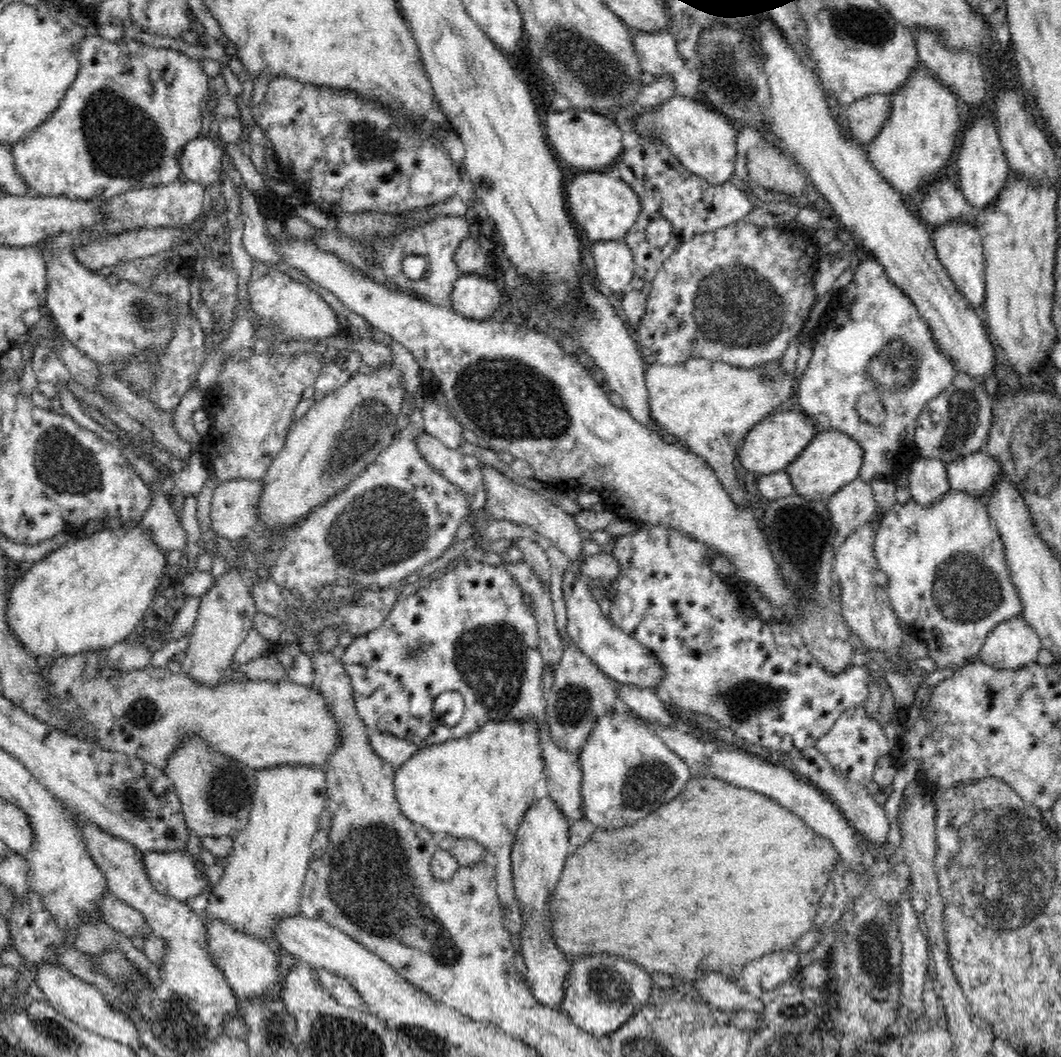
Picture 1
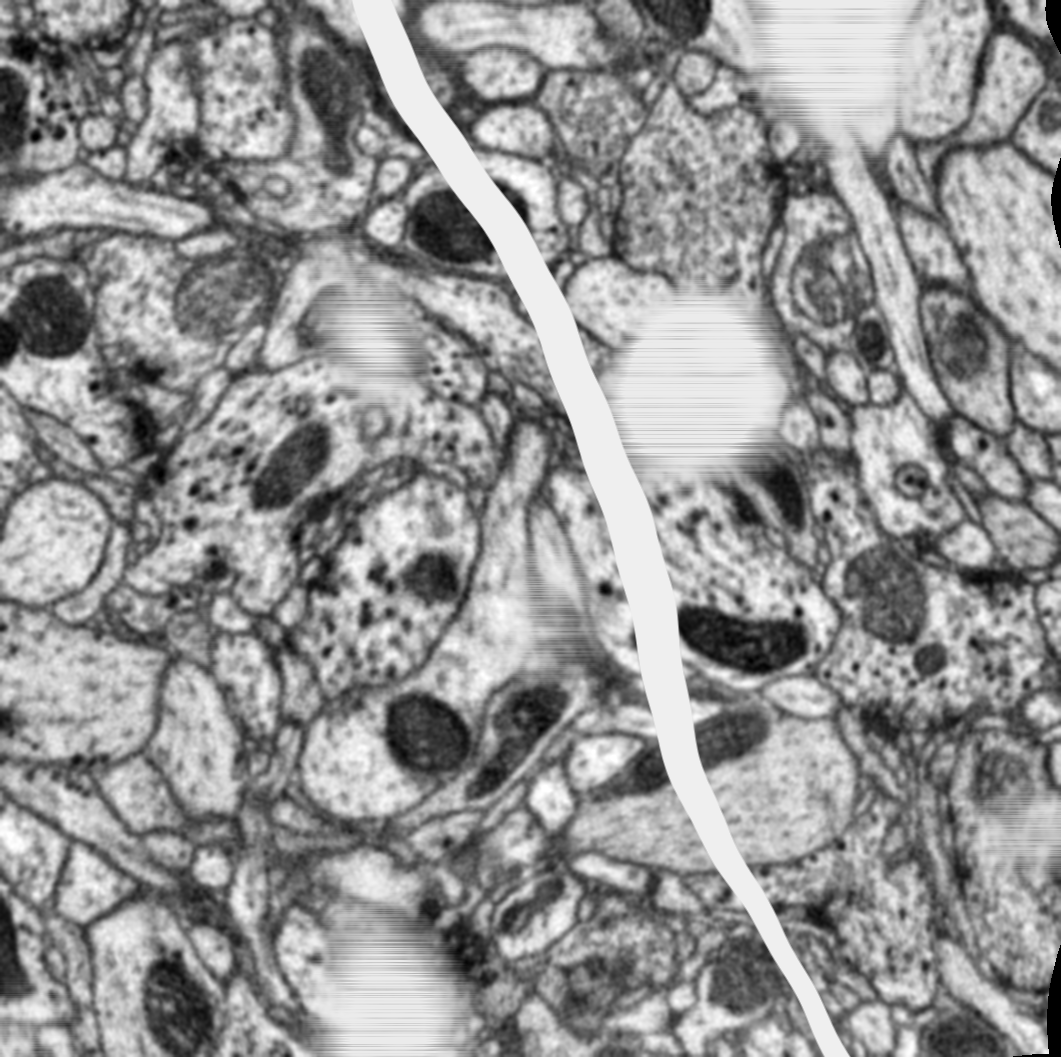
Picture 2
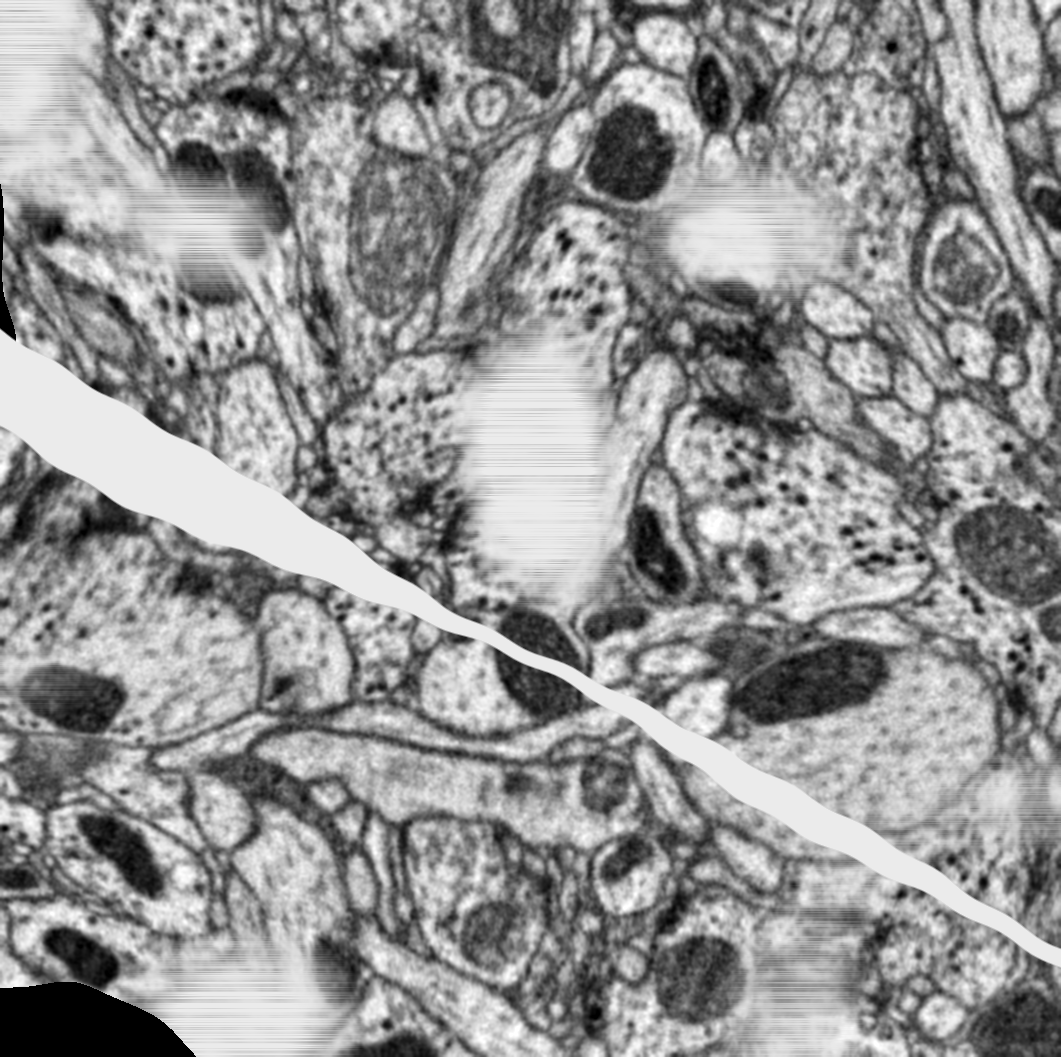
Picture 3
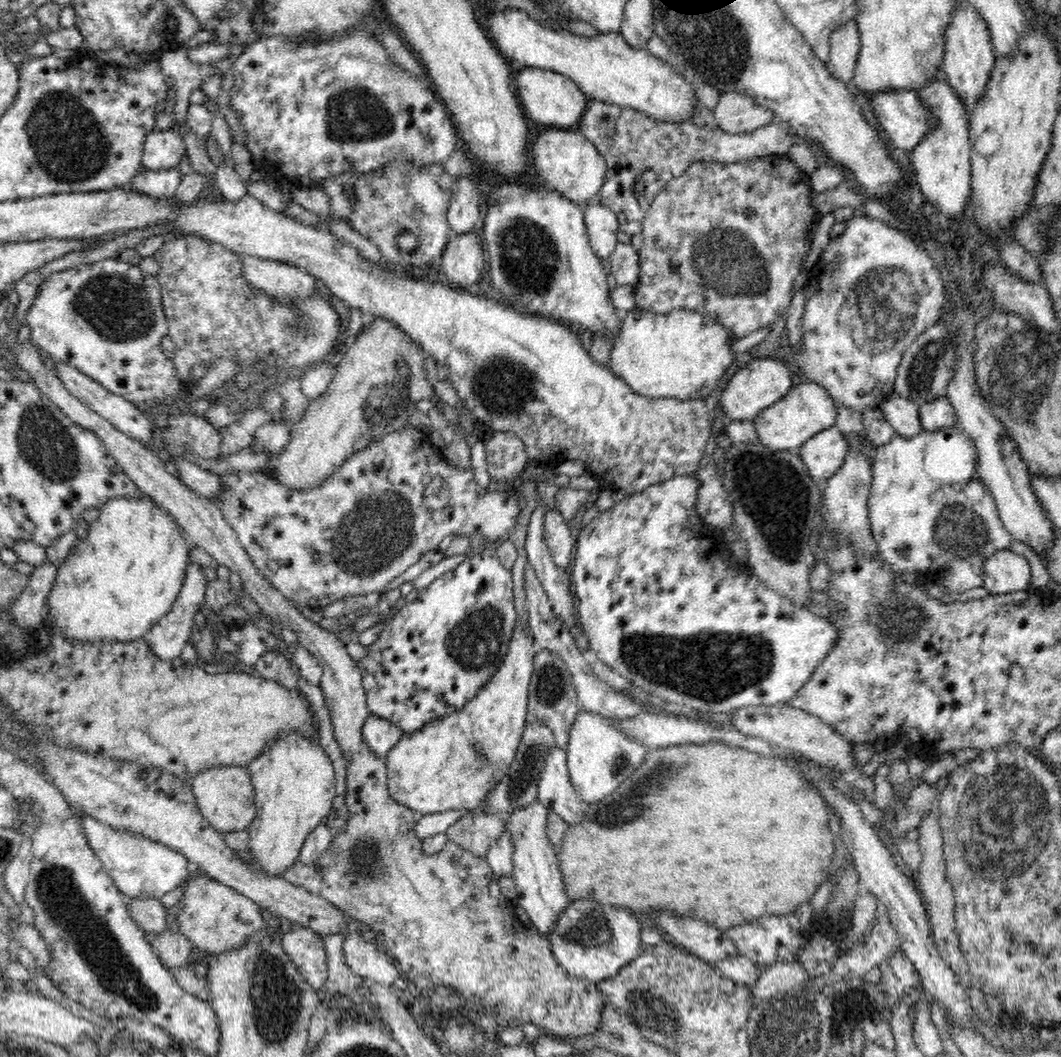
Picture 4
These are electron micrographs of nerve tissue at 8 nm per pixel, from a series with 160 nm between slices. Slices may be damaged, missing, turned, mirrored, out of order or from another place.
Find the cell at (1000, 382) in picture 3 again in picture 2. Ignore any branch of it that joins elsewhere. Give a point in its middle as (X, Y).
(882, 387)

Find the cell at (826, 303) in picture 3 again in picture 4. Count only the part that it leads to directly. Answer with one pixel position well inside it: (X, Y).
(750, 389)

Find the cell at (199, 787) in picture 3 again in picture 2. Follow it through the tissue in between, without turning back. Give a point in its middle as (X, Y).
(87, 889)

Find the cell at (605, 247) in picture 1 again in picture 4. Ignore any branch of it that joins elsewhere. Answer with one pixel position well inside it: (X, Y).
(603, 227)

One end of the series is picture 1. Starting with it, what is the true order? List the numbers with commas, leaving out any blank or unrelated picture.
1, 4, 2, 3

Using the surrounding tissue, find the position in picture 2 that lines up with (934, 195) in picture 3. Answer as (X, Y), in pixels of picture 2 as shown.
(797, 209)

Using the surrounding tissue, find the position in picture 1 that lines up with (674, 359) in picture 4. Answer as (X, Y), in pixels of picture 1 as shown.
(684, 404)

